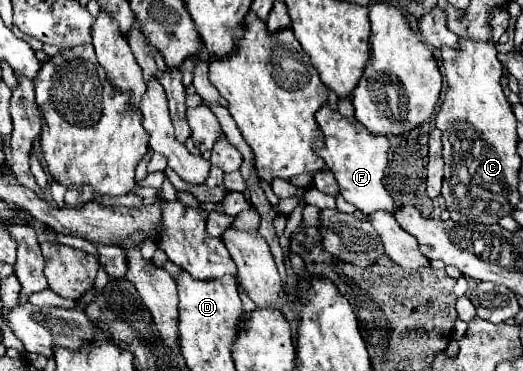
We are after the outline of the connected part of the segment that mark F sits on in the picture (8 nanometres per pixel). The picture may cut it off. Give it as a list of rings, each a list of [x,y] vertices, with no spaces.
[[[323,106],[317,112],[317,122],[325,136],[321,158],[335,174],[341,196],[365,216],[371,216],[377,210],[385,210],[389,214],[399,212],[399,206],[393,202],[391,194],[383,186],[385,168],[389,164],[389,140],[385,136],[369,136],[369,132],[365,132],[365,128],[355,118],[343,118],[339,112],[331,112],[329,106]]]

